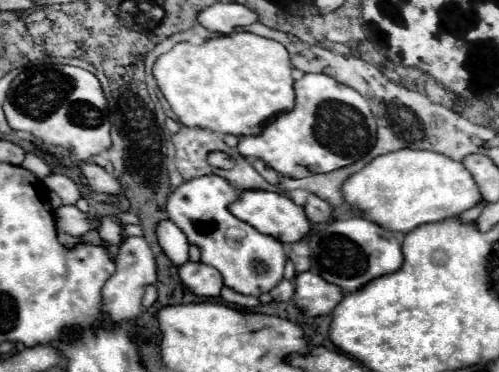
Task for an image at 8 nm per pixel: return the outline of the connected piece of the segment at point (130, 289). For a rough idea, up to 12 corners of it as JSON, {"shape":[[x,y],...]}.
{"shape":[[127,236],[115,274],[101,290],[111,324],[141,314],[145,286],[157,280],[145,238]]}

